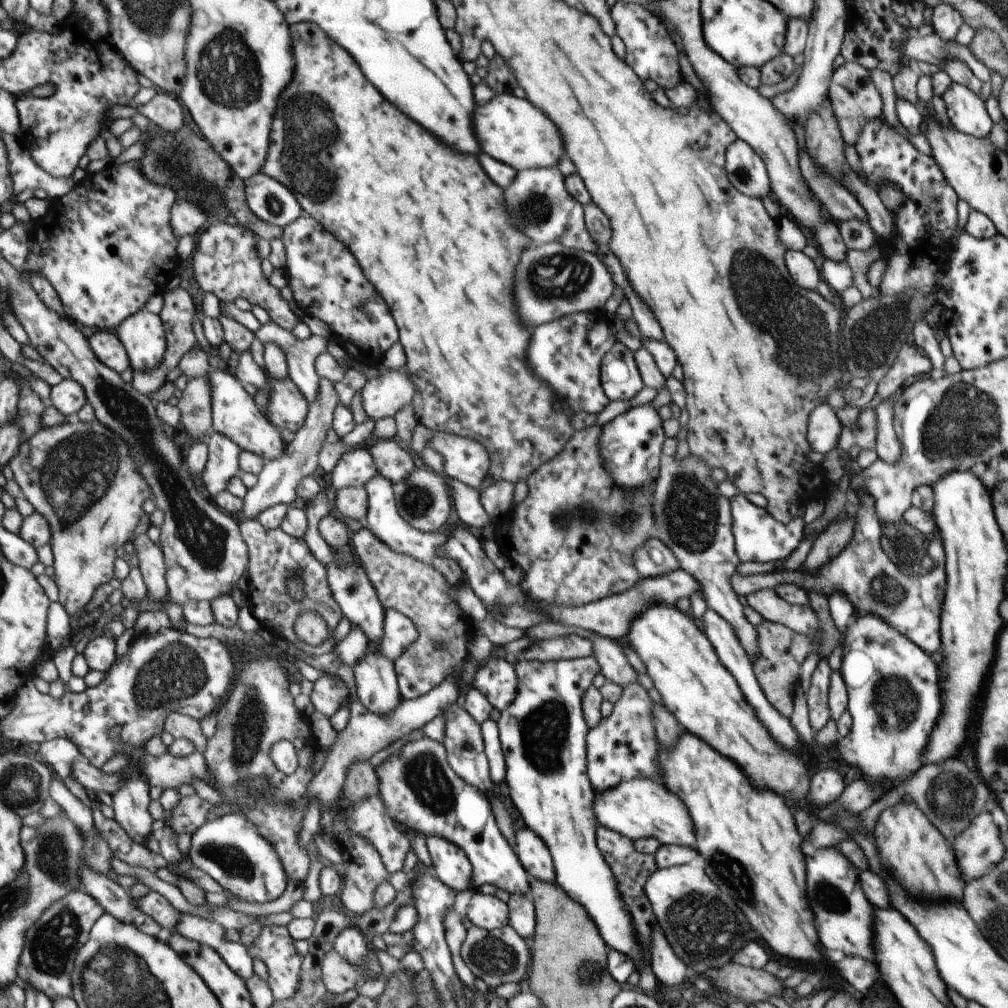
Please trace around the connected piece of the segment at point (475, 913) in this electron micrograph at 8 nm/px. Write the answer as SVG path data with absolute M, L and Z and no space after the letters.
M477 890L466 908L466 917L474 926L494 930L509 924L509 906L496 895L485 895Z

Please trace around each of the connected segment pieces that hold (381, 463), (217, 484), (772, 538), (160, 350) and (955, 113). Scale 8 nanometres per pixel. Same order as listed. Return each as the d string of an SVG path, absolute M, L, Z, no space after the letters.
M396 438L381 439L369 451L377 463L379 474L393 484L404 482L408 474L416 468L407 448Z
M218 431L208 437L210 446L209 464L202 485L209 496L216 496L228 490L230 482L242 474L241 456L244 451L240 444Z
M739 493L730 499L733 504L733 535L736 537L736 550L742 562L776 562L784 560L797 550L804 538L804 522L802 518L794 518L784 524L777 521L766 508L754 506L746 500L746 495Z
M141 310L126 320L117 333L128 348L135 372L152 372L164 364L169 340L161 314Z
M953 82L942 95L942 100L953 128L979 139L989 136L993 130L993 118L973 89Z

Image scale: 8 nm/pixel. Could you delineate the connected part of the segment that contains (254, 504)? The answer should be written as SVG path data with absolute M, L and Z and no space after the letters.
M322 377L322 390L316 402L310 403L310 414L306 426L297 432L295 439L288 446L286 454L278 460L265 459L264 472L260 474L260 482L256 488L250 489L248 496L244 499L245 506L237 517L240 521L258 520L268 508L274 508L279 504L295 506L300 503L298 486L304 478L312 476L320 467L320 452L324 442L328 440L330 428L335 421L335 413L340 406L340 396L336 390L336 383L329 378Z

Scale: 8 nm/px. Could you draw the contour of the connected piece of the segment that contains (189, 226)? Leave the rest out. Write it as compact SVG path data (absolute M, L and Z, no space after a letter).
M185 197L179 198L172 210L172 226L180 238L184 236L197 238L209 219L210 216L204 212L202 206L194 204L193 200L188 202Z

